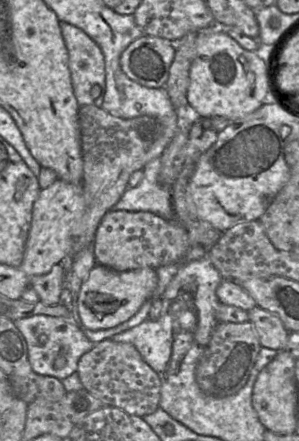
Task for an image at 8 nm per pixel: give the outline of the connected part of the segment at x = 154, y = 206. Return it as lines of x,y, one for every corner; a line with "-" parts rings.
161,159
147,162
143,178
132,188
127,188
113,210
149,211
165,219
172,218
170,188
160,183

